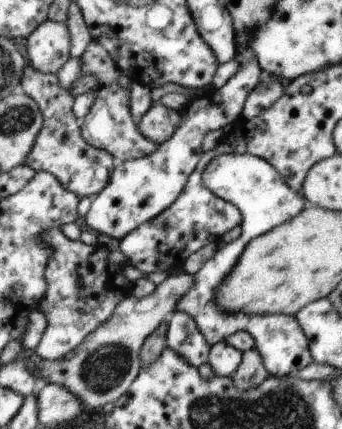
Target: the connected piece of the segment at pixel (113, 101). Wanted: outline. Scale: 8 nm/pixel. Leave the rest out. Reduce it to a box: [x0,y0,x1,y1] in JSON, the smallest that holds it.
[81,81,157,164]

